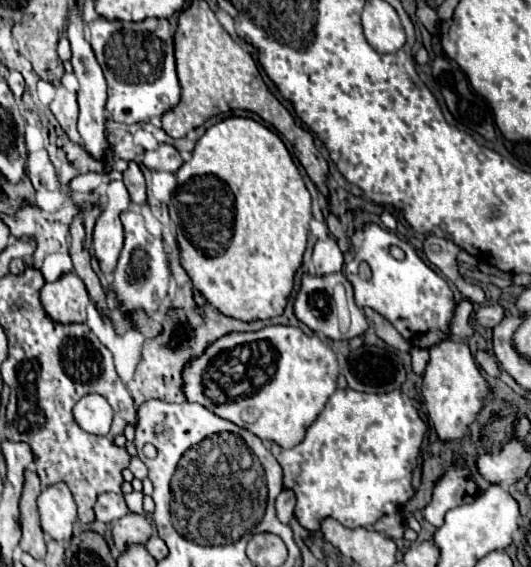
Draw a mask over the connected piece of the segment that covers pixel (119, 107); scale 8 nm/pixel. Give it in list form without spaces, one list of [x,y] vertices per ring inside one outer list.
[[[95,19],[89,23],[89,41],[107,79],[107,113],[111,119],[131,125],[161,117],[181,99],[175,71],[173,33],[165,19],[145,19],[145,23],[109,23]]]

